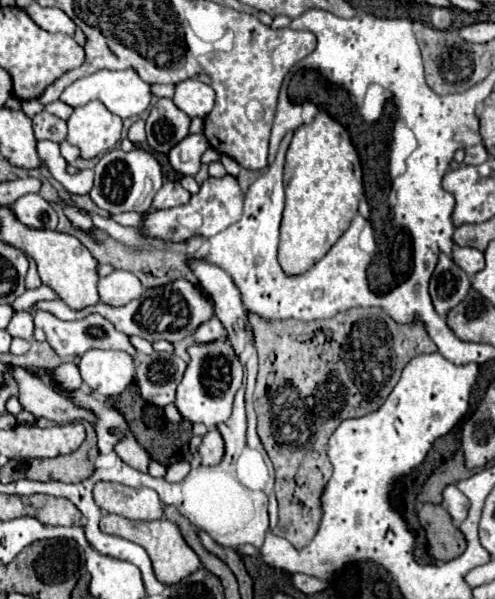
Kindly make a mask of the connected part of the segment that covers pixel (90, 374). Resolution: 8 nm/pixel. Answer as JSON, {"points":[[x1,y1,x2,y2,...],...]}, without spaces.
{"points":[[86,351,78,367,82,381,100,397,120,395,134,379,134,361,124,351]]}

